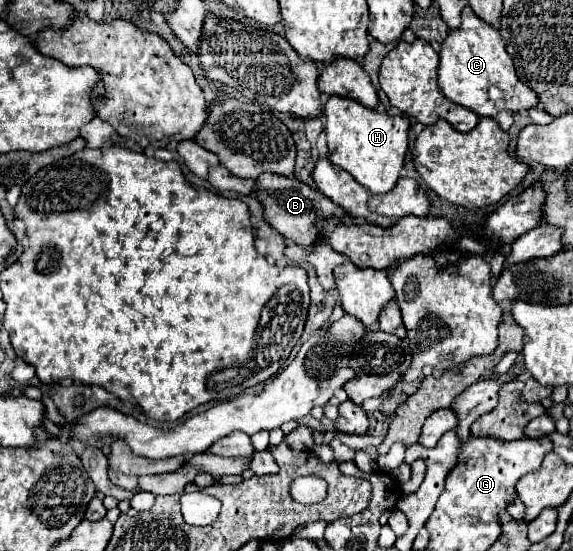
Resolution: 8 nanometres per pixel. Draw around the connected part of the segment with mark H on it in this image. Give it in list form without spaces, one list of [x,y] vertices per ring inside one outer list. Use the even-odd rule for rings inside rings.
[[[337,95],[329,97],[325,103],[325,115],[329,161],[335,167],[351,173],[355,181],[367,187],[371,193],[389,193],[401,177],[401,169],[405,165],[405,153],[409,145],[409,119],[373,111],[353,99]]]

